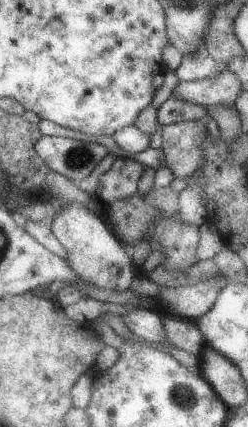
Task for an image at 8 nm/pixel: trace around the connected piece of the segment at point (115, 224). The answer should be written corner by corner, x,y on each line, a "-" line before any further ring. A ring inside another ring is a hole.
170,186
151,189
148,193
109,202
103,205
105,221
116,238
125,246
136,246
139,242
148,240
151,252
160,251
165,259
160,263
163,268
184,271
195,264
195,250
201,239
199,226
180,222
176,218
179,209
179,193

